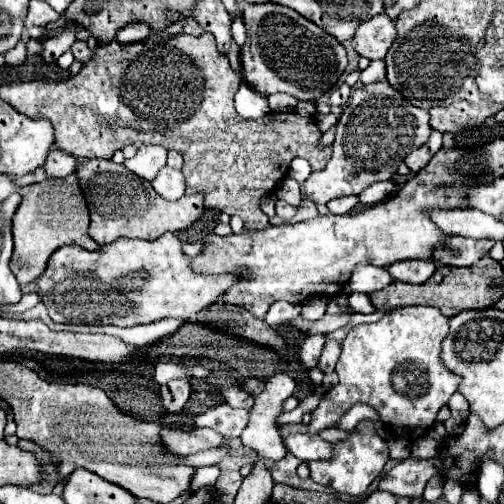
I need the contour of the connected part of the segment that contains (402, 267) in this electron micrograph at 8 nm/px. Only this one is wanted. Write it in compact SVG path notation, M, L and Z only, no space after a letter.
M407 260L391 264L387 270L393 276L393 280L401 280L407 284L425 284L435 272L435 264L431 260Z

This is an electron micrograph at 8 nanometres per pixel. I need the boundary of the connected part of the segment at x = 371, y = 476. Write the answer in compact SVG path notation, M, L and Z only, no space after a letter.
M361 422L357 426L357 430L351 432L345 442L335 444L335 448L337 448L337 456L333 460L329 460L329 462L307 462L309 470L311 470L311 478L317 484L331 486L337 492L345 492L345 494L351 494L351 496L363 494L369 488L369 484L381 474L385 462L389 460L387 444L385 444L383 438L379 438L375 434L371 422L367 426L365 426L365 422Z

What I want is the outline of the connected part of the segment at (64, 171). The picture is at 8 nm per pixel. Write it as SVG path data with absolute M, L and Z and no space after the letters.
M53 148L47 154L43 170L49 178L65 178L75 172L75 166L77 166L77 160L73 160L73 156L65 156L65 152L57 152L57 148Z

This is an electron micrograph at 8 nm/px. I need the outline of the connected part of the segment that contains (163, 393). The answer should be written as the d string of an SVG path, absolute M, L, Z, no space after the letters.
M171 380L159 388L159 396L167 412L179 412L191 396L191 384L189 380Z

